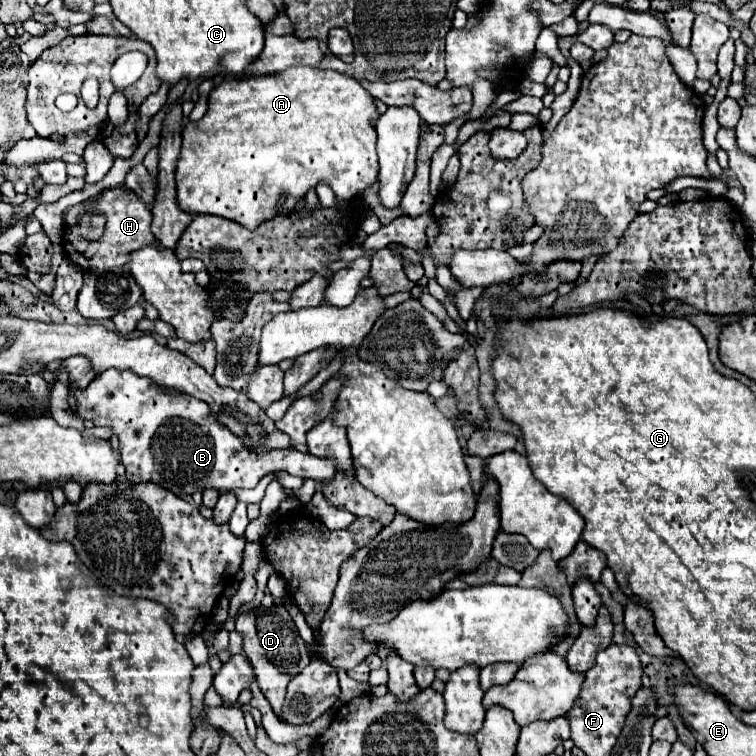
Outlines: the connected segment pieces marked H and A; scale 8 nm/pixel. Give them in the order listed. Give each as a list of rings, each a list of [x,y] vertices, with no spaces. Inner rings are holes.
[[[122,185],[120,187],[112,187],[112,189],[104,189],[92,205],[88,205],[88,207],[86,205],[76,205],[76,207],[68,207],[64,211],[64,227],[66,227],[66,233],[64,233],[64,251],[66,251],[66,255],[68,255],[68,259],[72,263],[76,263],[78,267],[82,267],[86,271],[90,271],[90,269],[112,269],[112,267],[120,267],[120,265],[126,265],[128,263],[130,253],[134,249],[140,249],[144,245],[156,243],[156,239],[154,239],[154,235],[150,231],[150,223],[152,223],[152,213],[138,199],[136,193],[128,191]],[[84,211],[102,211],[108,217],[104,237],[100,241],[96,241],[96,243],[84,241],[78,235],[76,219]]]
[[[294,65],[272,75],[222,81],[210,93],[206,115],[196,123],[186,123],[182,129],[182,151],[176,163],[176,199],[192,215],[218,215],[246,229],[256,229],[280,211],[292,211],[318,181],[326,181],[336,193],[336,199],[354,199],[378,177],[372,119],[378,119],[374,99],[356,79],[336,71]],[[280,195],[288,197],[282,209],[278,209]]]

